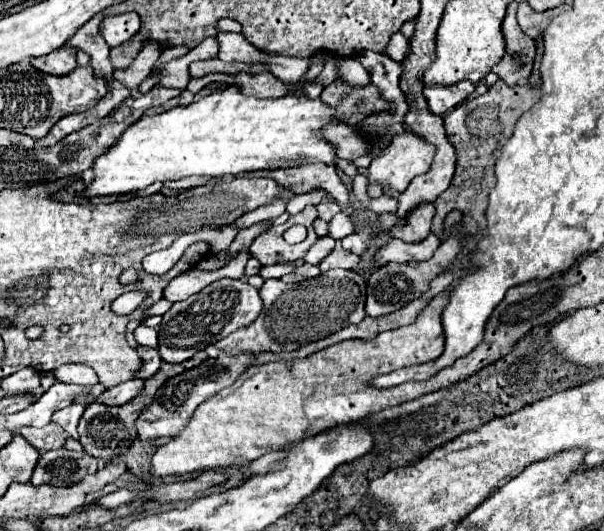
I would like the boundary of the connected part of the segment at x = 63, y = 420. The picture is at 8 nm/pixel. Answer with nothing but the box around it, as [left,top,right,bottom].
[53,404,85,438]

